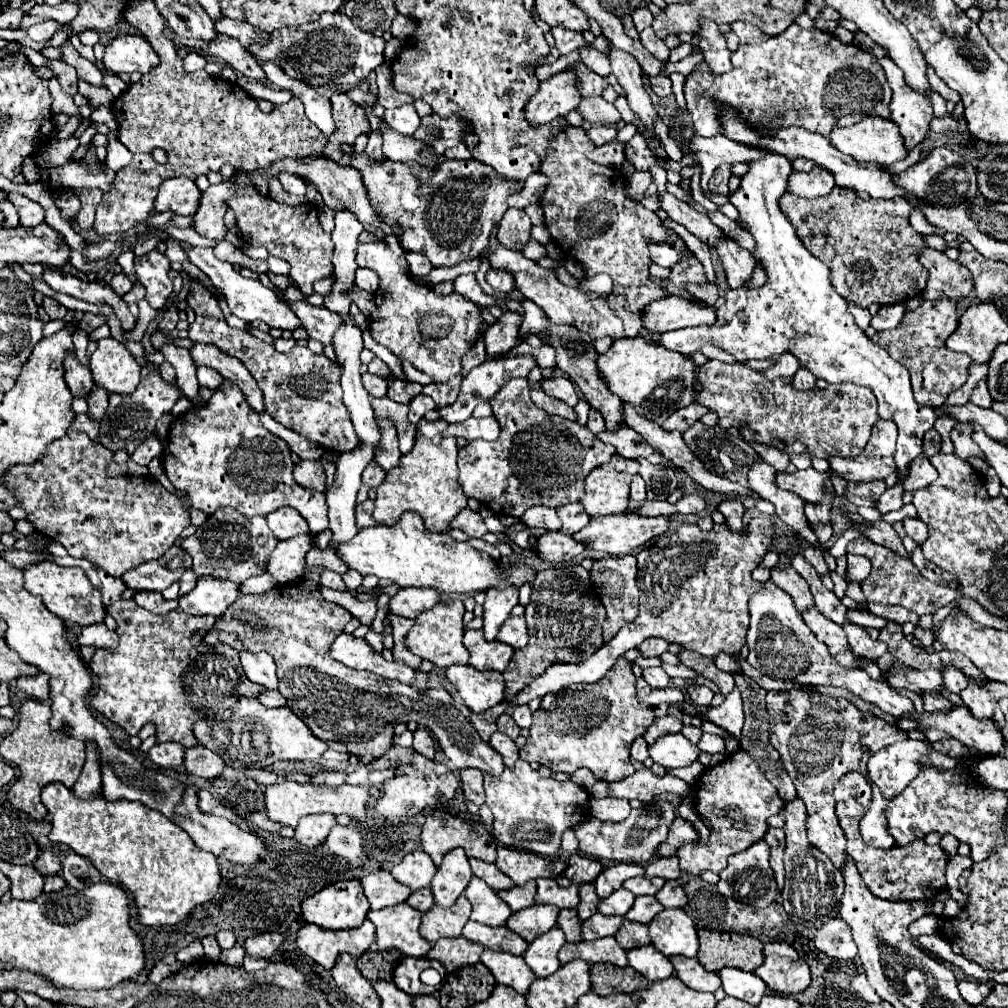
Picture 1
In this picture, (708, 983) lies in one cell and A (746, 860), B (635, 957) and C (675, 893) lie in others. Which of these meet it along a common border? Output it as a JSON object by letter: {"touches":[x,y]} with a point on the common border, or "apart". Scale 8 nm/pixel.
{"A":"apart","B":{"touches":[672,965]},"C":"apart"}

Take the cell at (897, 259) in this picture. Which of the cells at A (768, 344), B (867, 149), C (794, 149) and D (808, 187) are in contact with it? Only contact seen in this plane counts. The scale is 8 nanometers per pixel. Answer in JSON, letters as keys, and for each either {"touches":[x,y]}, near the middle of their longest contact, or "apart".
{"A":{"touches":[809,249]},"B":"apart","C":{"touches":[895,197]},"D":{"touches":[810,198]}}

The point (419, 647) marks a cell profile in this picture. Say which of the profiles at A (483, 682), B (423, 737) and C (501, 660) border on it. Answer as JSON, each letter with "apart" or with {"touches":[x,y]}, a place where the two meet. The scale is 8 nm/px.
{"A":{"touches":[457,664]},"B":"apart","C":{"touches":[465,647]}}

